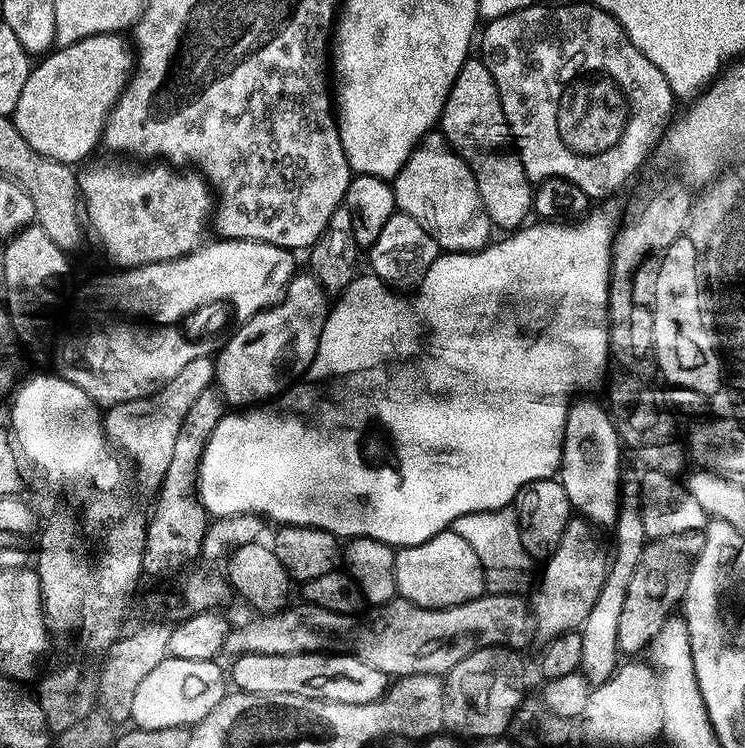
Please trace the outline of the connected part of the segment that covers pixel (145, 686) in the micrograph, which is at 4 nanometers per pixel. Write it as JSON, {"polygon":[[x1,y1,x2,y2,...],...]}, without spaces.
{"polygon":[[167,659,155,667,135,695,131,723,146,730,191,729,212,713,230,691,230,680,216,660,180,661]]}

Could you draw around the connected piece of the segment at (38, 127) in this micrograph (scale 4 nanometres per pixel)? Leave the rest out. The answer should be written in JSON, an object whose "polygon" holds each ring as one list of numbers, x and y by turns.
{"polygon":[[120,34,86,38,69,48,53,51,33,67,26,90,22,90,22,98,18,100,14,123,18,134,22,134,22,138,26,138,26,142,30,142,38,154,63,164,80,166,96,147,101,147,104,127,127,92,128,82,134,75,134,52,124,38]]}

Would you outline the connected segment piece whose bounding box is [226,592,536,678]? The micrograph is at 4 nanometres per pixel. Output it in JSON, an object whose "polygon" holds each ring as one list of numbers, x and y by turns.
{"polygon":[[497,592,495,594,485,594,479,596,474,602,466,602,462,606,454,606,453,608,419,608,416,604,411,604,409,600,397,598,390,604,382,604,373,607,371,610,365,611,359,616,343,616,342,614,334,614,330,610,322,610,315,608,313,604,301,603,300,608,288,606,281,612,276,612,272,615,261,615,259,618,254,618,249,624,233,627,229,634,227,643,227,655,232,655,232,658,249,656,250,654,274,654,275,656,293,656,294,654,351,654,362,658,366,662,370,662,374,666,378,666,378,670,382,670,389,678,399,678,402,676,417,676,418,674,430,674,431,676,447,677,460,662,466,658,470,658,472,654,482,651,484,648,508,648,515,650,524,650,531,640,536,636,536,622,532,615,532,609,529,601,520,594,509,594,506,592]]}

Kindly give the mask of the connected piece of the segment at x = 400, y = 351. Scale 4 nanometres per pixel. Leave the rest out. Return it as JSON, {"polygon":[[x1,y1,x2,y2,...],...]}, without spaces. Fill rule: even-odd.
{"polygon":[[593,211,591,214,585,215,583,218,577,219,576,224,562,224,563,222,536,222,538,224,525,226,512,236,509,240,504,240,493,243,491,246,484,249,483,252,453,252,451,254,441,254,434,262,434,266,430,266,430,270,424,276,423,282,415,289,412,301,398,300,394,293,391,292,389,285,381,280,378,276,371,274,360,274,356,280,345,290,344,295,335,301,334,307,331,309,326,326,322,330,322,338,318,346,318,354,312,363,312,369,309,372,308,379,299,385,300,393,296,396,296,401,293,402,292,408,296,412,268,412,266,408,256,408,253,410,236,410,225,416,224,420,213,432,213,436,209,440,209,444,205,446,204,457,201,458,198,495,201,503,204,504,205,510,209,517,219,518,236,515,256,515,263,517,264,520,271,522,276,526,291,526,294,528,321,528,323,532,330,533,331,536,337,538,374,538,380,540,383,544,389,544,390,547,397,550,401,548,413,548,414,546,422,546,426,542,430,542,430,538,434,538,439,532,447,532,451,529,452,523,463,516,475,516,477,512,498,512,508,510,515,505,516,495,519,494,524,487,530,482,542,482,543,480,557,479,560,470,560,456,564,452,564,434,566,430,566,422,568,421,568,410,570,405,581,394,588,394,591,388,596,388,600,383,605,383,606,377,609,375,610,367,608,368,608,360,613,359,612,354,612,333,610,331,610,305,614,295,611,280,614,275,612,266,612,250,616,245,616,234,618,224,615,224,610,217,604,212],[429,336,432,339,432,356,430,355,419,363,417,360,412,360,412,356,425,354,426,346,424,339],[429,392,432,397,429,398,428,404,420,404,420,396,424,396],[380,428,388,437,383,440,382,437,376,436,380,432],[385,444,388,449,385,450,384,456,380,452,376,452,376,448,380,448]]}

